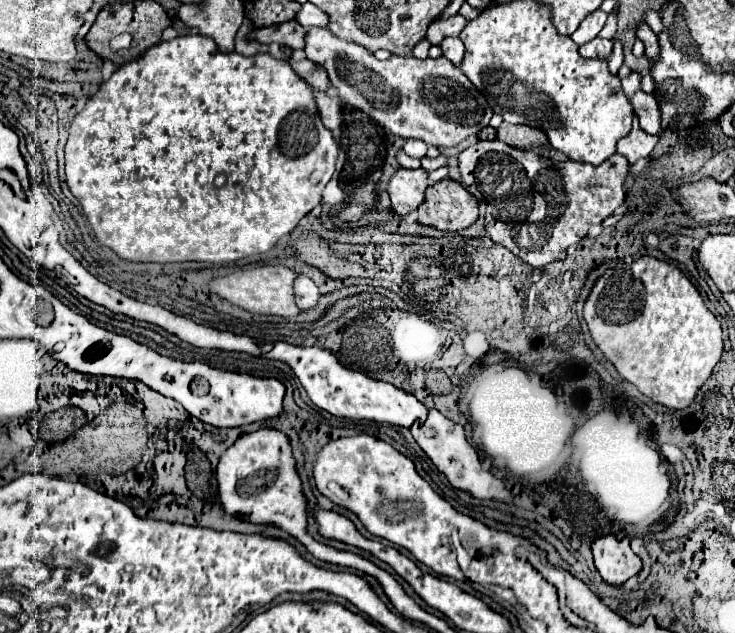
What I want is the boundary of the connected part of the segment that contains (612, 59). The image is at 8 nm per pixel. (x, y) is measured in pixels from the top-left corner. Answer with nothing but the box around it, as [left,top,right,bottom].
[607,38,623,76]

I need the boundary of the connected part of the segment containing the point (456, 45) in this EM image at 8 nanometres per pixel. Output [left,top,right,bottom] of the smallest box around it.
[441,36,465,66]

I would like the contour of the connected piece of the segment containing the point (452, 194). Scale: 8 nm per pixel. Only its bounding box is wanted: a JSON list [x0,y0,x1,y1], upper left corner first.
[417,178,477,230]

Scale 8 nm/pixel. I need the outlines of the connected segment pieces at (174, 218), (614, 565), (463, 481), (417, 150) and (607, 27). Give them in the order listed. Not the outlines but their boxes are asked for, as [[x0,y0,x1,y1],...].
[[65,34,339,264],[591,534,641,584],[411,410,511,502],[403,138,427,158],[598,10,617,39]]

